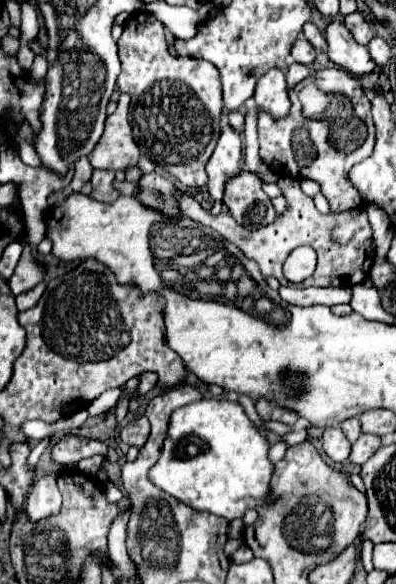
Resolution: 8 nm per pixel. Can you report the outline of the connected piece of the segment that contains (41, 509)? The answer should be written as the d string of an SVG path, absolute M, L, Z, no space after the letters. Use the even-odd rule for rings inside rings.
M41 477L27 495L25 513L29 521L43 521L61 511L61 493L57 489L57 477Z

